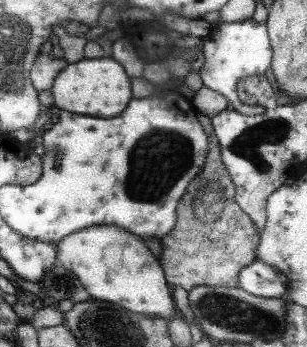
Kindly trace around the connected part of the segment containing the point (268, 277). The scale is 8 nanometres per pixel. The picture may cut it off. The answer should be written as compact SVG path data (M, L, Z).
M258 258L241 271L239 288L258 297L285 299L288 296L287 277Z

